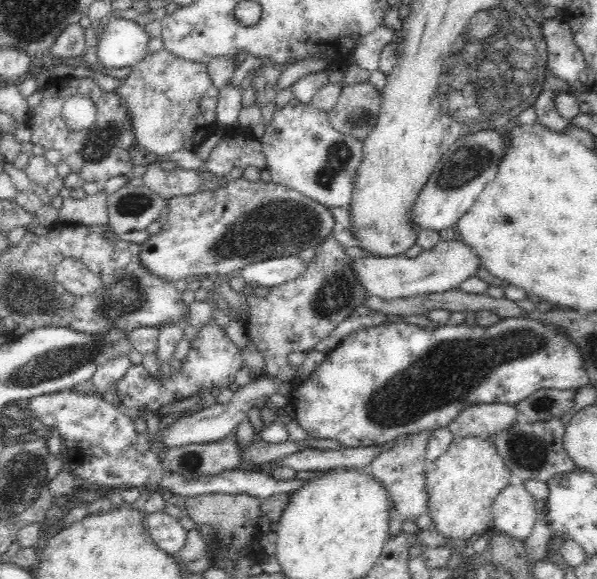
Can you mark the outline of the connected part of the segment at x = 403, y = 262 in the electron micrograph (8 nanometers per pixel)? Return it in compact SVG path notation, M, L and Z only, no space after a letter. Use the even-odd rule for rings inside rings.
M461 239L442 241L416 257L389 255L354 258L352 268L369 296L382 300L406 298L431 293L443 293L459 288L468 277L475 275L481 265L477 254Z

